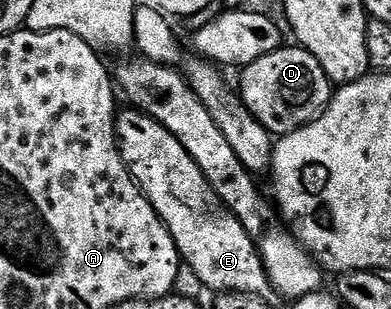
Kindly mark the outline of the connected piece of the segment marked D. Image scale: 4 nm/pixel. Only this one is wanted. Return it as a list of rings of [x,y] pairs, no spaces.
[[[282,46],[255,62],[244,65],[239,95],[241,102],[270,134],[280,138],[290,136],[303,127],[303,110],[320,116],[329,105],[335,91],[323,66],[312,54],[300,46]]]

